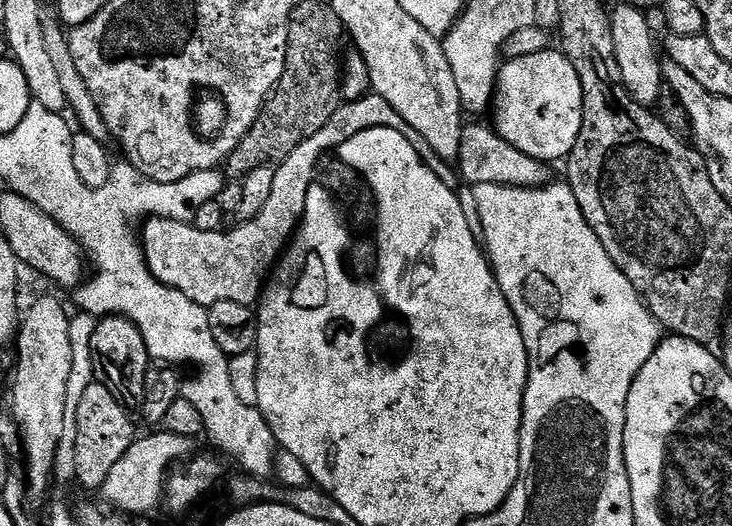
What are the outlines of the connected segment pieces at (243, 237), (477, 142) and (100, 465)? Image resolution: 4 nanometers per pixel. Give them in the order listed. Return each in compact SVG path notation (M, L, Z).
M369 94L341 103L340 108L334 110L334 118L330 118L330 122L326 122L326 126L322 126L318 134L306 138L306 142L302 142L302 146L298 146L294 154L275 165L274 187L270 198L253 220L237 223L237 228L203 232L192 222L149 219L143 225L144 232L142 228L142 243L150 274L154 274L158 282L186 294L190 302L201 304L207 309L212 308L214 302L255 305L272 269L276 267L300 227L300 219L306 210L306 194L310 194L310 186L317 183L318 169L324 157L339 150L342 142L350 142L354 134L375 128L398 130L398 134L402 134L402 138L406 138L406 142L410 142L410 146L418 150L418 158L422 158L422 162L430 165L435 172L445 171L445 162L440 160L426 139L385 98Z
M469 123L461 136L461 152L458 159L460 176L465 185L489 184L490 186L510 186L511 188L543 188L553 183L554 176L543 160L530 158L522 150L514 150L496 133L495 127Z
M93 383L83 393L78 405L78 436L75 461L77 472L75 483L84 488L103 489L110 470L114 470L118 460L130 450L138 431L128 417L129 409L121 404L120 399L106 384Z

